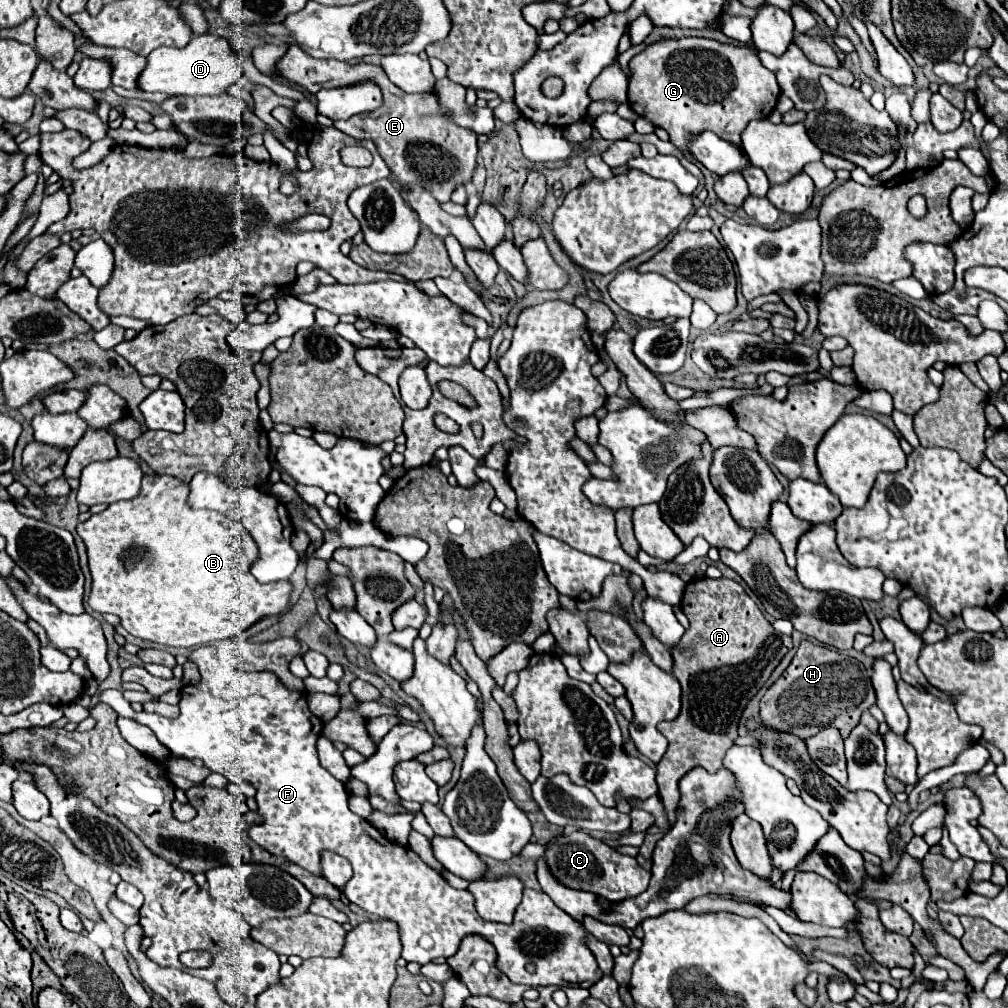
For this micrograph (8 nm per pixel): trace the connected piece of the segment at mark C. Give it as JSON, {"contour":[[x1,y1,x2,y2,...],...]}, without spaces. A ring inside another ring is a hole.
{"contour":[[582,830,572,834,558,834,546,846,544,860,548,862,548,870,552,872,552,876,556,876,556,880,560,880,560,884,564,884,566,888,598,894,608,902,620,902,638,896,648,888,650,882,650,872,640,868,636,858,620,854,604,842,584,834]]}

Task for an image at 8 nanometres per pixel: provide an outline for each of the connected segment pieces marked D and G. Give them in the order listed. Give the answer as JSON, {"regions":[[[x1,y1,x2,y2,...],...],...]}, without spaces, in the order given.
{"regions":[[[202,34,194,36,186,48,152,50,146,58,144,72,138,76,138,88,144,92,164,92,172,96,216,96,226,92,240,78,240,74,242,70,232,44,220,36]],[[706,38,662,40,636,54,630,64,628,104,632,110,670,134,676,148,686,150,692,134,712,130,740,146,740,132,750,120,768,118,776,108,780,86,766,70,754,46,728,46]]]}

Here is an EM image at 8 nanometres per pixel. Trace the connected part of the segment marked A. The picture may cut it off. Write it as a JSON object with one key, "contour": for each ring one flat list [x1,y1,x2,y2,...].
{"contour":[[728,578,690,580,686,584,680,606,690,622,690,628,680,638,680,644,676,644,676,648,670,648,670,652,672,652,672,660,674,660,672,674,682,684,682,710,676,720,658,724,660,732,668,740,668,750,656,766,658,796,662,798,664,812,666,812,670,826,674,826,674,822,676,822,674,812,676,812,678,798,680,798,680,794,676,794,680,778,696,766,702,766,708,772,716,772,722,768,722,758,724,758,726,750,732,746,732,740,738,736,736,728,740,722,740,714,746,708,746,702,764,686,764,682,770,678,772,670,780,664,784,654,792,648,792,638,776,632,772,628,772,624,764,618,760,608,754,604,754,600,734,580,728,580]]}

